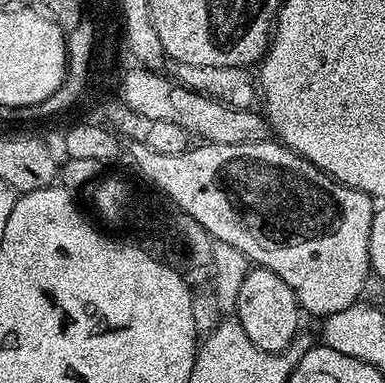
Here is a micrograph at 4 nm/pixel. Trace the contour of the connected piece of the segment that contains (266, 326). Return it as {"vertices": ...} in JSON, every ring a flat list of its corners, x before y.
{"vertices":[[255,266,248,271,233,310,234,313,237,312,236,321,244,328,249,340,263,351,282,353,292,345,291,340,299,326,301,307,289,284,271,269]]}

